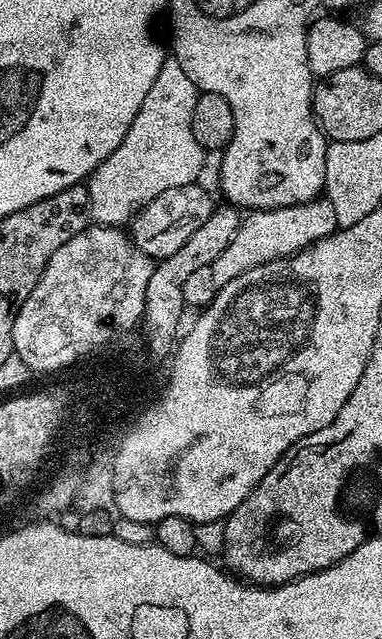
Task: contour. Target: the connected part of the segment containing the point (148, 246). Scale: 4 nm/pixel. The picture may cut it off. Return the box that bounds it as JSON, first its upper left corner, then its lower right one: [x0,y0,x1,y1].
[129,184,216,260]

